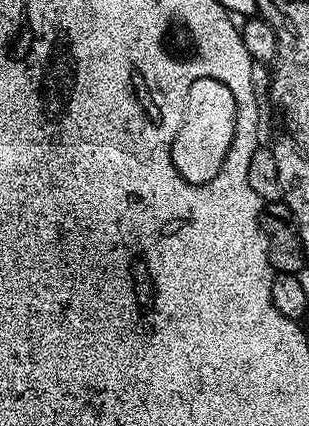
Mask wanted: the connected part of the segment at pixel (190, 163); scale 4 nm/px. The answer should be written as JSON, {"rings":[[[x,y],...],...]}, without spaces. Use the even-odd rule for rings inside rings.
{"rings":[[[204,77],[191,83],[184,101],[184,117],[172,141],[172,165],[189,185],[202,185],[215,179],[222,169],[234,137],[237,104],[234,93],[221,80]]]}

